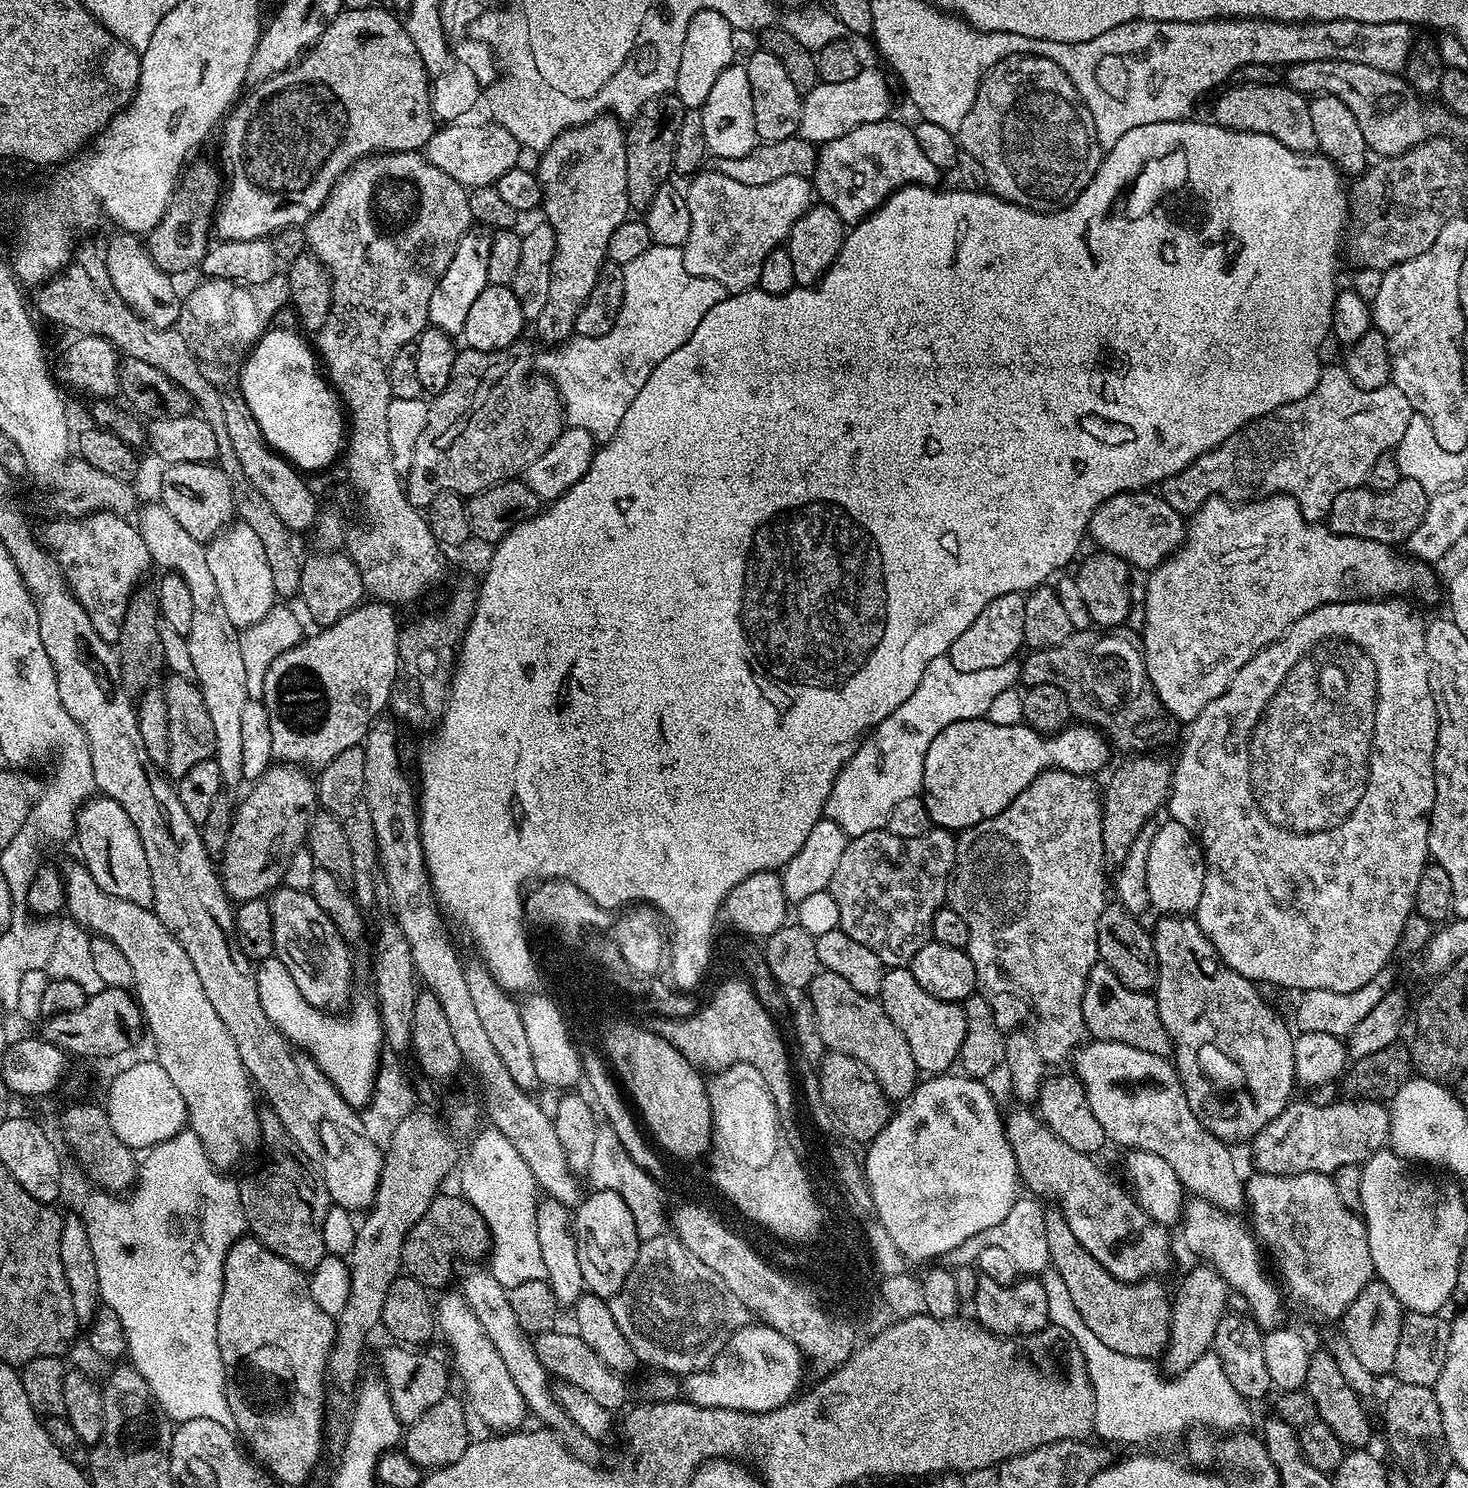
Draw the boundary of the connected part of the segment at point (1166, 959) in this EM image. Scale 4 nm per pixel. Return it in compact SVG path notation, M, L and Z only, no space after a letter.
M1164 914L1159 919L1160 921L1157 922L1156 928L1153 927L1151 929L1154 950L1156 951L1156 986L1154 995L1156 1005L1158 1006L1158 1018L1162 1018L1162 1026L1166 1026L1166 1034L1170 1034L1172 1039L1174 1065L1184 1086L1186 1101L1189 1102L1190 1109L1194 1112L1194 1117L1198 1118L1202 1126L1210 1134L1216 1135L1217 1138L1232 1146L1236 1146L1239 1140L1244 1140L1244 1142L1251 1141L1252 1137L1257 1136L1270 1122L1274 1122L1274 1118L1278 1118L1278 1114L1282 1114L1282 1110L1293 1099L1292 1086L1294 1087L1297 1083L1293 1029L1290 1027L1290 1024L1290 1029L1288 1029L1287 1022L1264 1001L1263 994L1259 992L1261 989L1253 981L1248 980L1242 974L1238 974L1225 960L1220 959L1219 954L1214 950L1214 946L1208 941L1206 934L1202 934L1202 930L1196 925L1196 921L1191 915Z

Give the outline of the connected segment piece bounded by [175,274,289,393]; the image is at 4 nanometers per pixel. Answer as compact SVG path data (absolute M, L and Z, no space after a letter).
M278 274L274 278L266 278L266 282L261 284L235 284L229 280L209 280L207 278L201 279L201 284L193 290L189 296L183 297L180 305L180 317L176 320L175 328L180 331L182 338L186 338L186 346L190 346L190 354L194 354L194 358L198 362L198 370L202 370L202 374L206 374L206 378L213 384L213 386L221 393L234 391L240 387L240 375L244 372L244 364L248 360L248 357L252 354L252 348L258 341L264 337L265 332L269 331L273 327L276 315L280 312L280 307L289 303L288 299L288 277L284 274Z

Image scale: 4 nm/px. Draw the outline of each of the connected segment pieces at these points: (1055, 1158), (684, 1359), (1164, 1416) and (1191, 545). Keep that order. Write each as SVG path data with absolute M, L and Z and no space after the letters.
M1015 1107L1009 1112L1007 1109L1004 1129L1014 1150L1016 1170L1023 1187L1025 1184L1030 1190L1028 1192L1037 1197L1049 1196L1052 1200L1060 1200L1058 1210L1066 1218L1070 1230L1074 1230L1074 1238L1078 1238L1085 1250L1114 1278L1134 1284L1137 1280L1159 1277L1159 1272L1166 1271L1172 1264L1172 1240L1168 1237L1169 1229L1154 1222L1154 1218L1150 1218L1150 1214L1142 1210L1131 1191L1123 1183L1120 1185L1118 1181L1112 1180L1111 1174L1106 1169L1099 1168L1089 1153L1074 1150L1074 1146L1066 1146L1066 1142L1055 1136L1031 1107Z
M663 1234L641 1243L638 1258L618 1294L610 1300L614 1322L618 1322L618 1330L626 1334L626 1342L636 1351L637 1361L644 1360L656 1370L673 1374L691 1374L711 1369L712 1363L720 1355L720 1351L728 1344L728 1340L740 1328L748 1327L750 1313L748 1307L730 1294L726 1282L698 1258L675 1235Z
M1112 1350L1112 1356L1116 1356L1116 1360L1112 1360L1112 1368L1104 1368L1104 1372L1088 1372L1092 1388L1096 1391L1094 1432L1101 1441L1109 1445L1144 1444L1155 1436L1182 1431L1191 1420L1209 1420L1214 1427L1224 1428L1220 1430L1249 1427L1248 1419L1252 1416L1248 1409L1249 1401L1226 1378L1222 1362L1213 1350L1198 1358L1190 1370L1173 1378L1165 1378L1153 1361L1130 1358L1126 1354L1118 1354L1118 1350Z
M1209 496L1197 512L1191 513L1179 550L1147 573L1142 643L1146 674L1163 711L1176 722L1196 720L1214 698L1226 691L1250 658L1280 639L1298 618L1323 604L1338 604L1353 594L1388 598L1412 591L1430 599L1436 592L1431 567L1412 558L1403 560L1392 552L1387 544L1340 536L1323 523L1306 519L1293 496L1265 496L1251 502Z

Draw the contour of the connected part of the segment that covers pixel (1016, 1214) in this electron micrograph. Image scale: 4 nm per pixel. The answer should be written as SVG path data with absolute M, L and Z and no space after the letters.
M1022 1196L1016 1200L1014 1206L1010 1208L1010 1213L1006 1214L1006 1217L1002 1218L1002 1222L998 1222L997 1226L992 1226L989 1230L968 1238L962 1242L961 1246L948 1251L942 1258L943 1263L951 1268L973 1265L977 1263L979 1254L984 1248L995 1246L1011 1255L1019 1273L1030 1276L1041 1275L1051 1263L1046 1237L1045 1209L1038 1204L1040 1202L1037 1199L1025 1197Z

